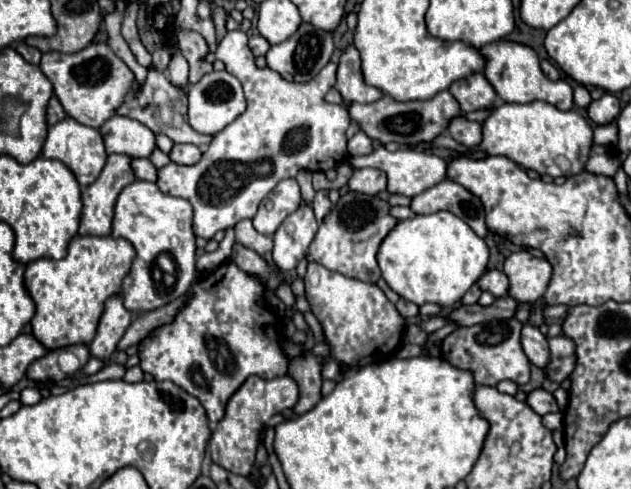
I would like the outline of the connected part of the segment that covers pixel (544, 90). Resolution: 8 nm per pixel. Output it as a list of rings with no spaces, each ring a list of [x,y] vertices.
[[[499,41],[499,43],[485,45],[481,51],[483,51],[483,57],[487,59],[485,77],[495,87],[497,95],[503,101],[507,101],[507,103],[545,101],[545,103],[555,105],[561,111],[573,109],[573,89],[569,87],[569,83],[547,79],[539,67],[539,59],[531,47],[525,47],[519,43],[509,43],[509,41]]]

